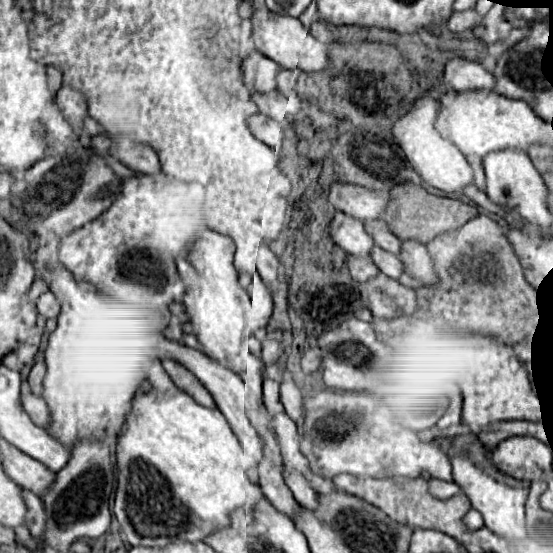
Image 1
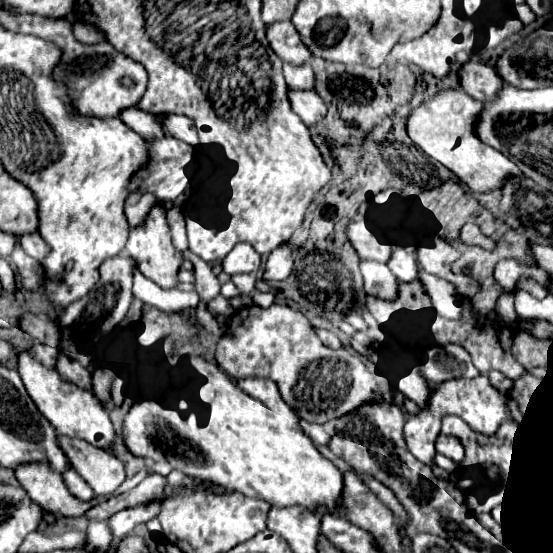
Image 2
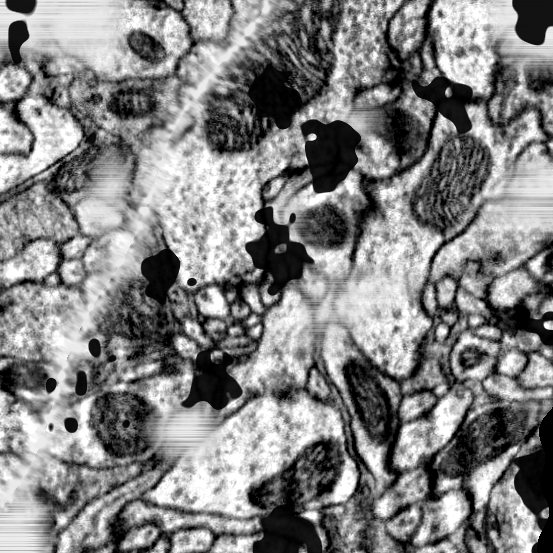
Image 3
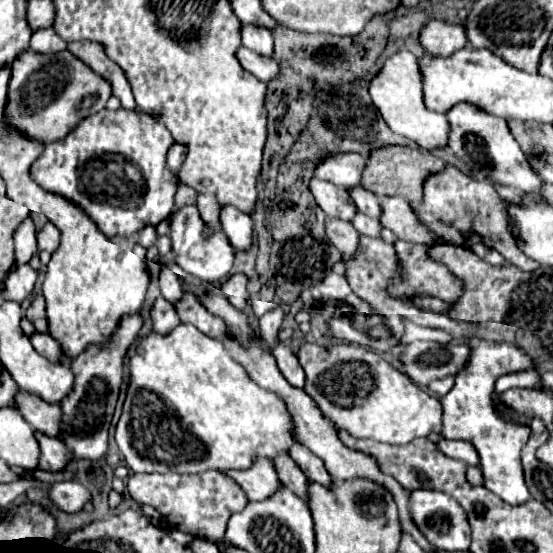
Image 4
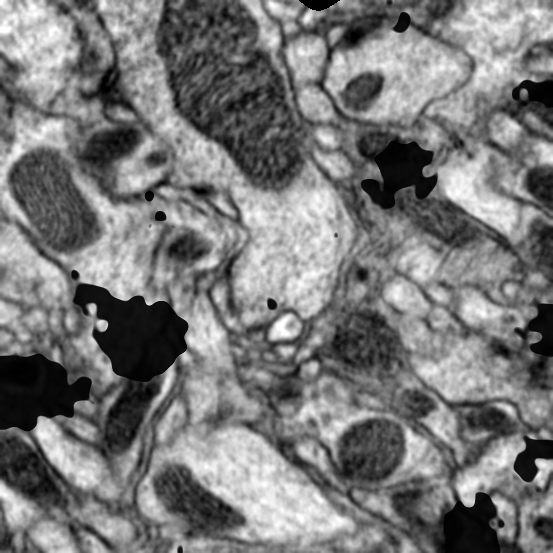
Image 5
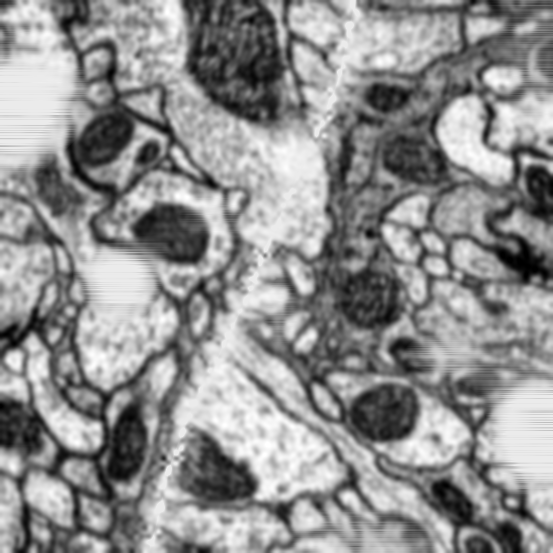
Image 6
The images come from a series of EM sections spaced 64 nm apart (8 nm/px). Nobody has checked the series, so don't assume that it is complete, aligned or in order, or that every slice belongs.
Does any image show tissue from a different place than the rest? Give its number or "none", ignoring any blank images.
none

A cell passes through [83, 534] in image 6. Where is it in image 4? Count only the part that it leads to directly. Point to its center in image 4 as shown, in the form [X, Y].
[69, 497]

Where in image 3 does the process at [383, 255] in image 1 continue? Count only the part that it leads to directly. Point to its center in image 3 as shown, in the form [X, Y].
[71, 271]

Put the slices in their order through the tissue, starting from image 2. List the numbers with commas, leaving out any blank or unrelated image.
2, 5, 3, 6, 4, 1

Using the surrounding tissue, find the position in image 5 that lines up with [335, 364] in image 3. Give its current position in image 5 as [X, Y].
[160, 385]

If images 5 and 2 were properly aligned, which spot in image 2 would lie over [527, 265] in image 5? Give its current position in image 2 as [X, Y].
[486, 209]

